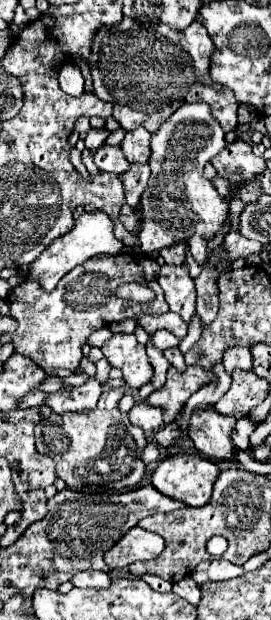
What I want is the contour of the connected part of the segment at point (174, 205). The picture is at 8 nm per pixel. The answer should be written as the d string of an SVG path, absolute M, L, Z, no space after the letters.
M205 102L181 104L151 136L151 178L141 198L145 224L141 224L139 232L139 244L145 256L169 244L185 242L193 234L211 240L219 232L227 216L229 200L219 196L213 184L203 176L203 166L221 152L225 144L225 132Z

